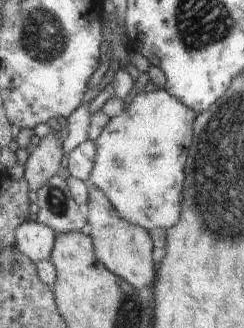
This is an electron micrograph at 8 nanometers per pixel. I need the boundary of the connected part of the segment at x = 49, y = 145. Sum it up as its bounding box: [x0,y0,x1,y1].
[24,133,62,191]

